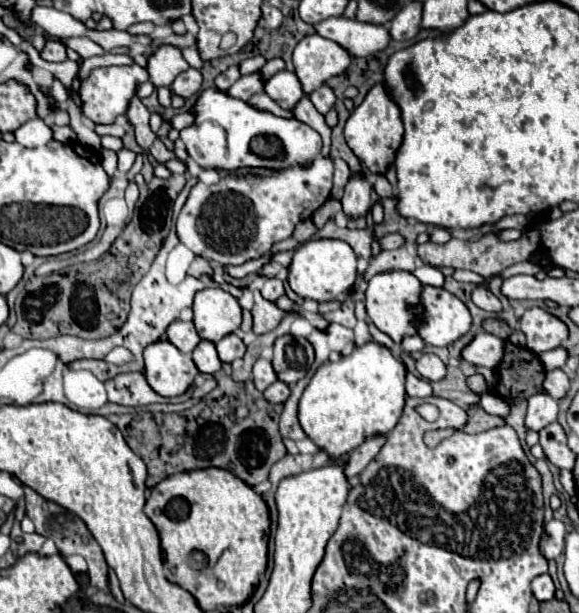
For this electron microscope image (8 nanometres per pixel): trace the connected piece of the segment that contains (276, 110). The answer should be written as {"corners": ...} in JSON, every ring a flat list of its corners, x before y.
{"corners":[[264,92,255,94,249,103,259,110,268,111,276,116,282,116,282,118,290,119,294,117,291,111,282,109]]}

